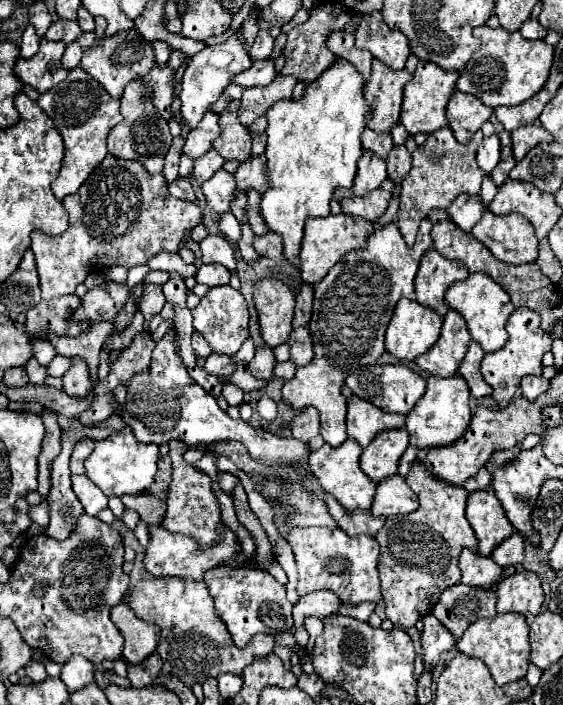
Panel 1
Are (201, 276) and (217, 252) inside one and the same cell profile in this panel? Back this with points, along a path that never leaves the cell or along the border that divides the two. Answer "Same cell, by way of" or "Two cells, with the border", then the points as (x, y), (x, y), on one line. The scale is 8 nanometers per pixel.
Two cells, with the border (203, 264), (209, 265), (217, 263), (223, 265), (226, 269), (229, 269), (233, 274)

